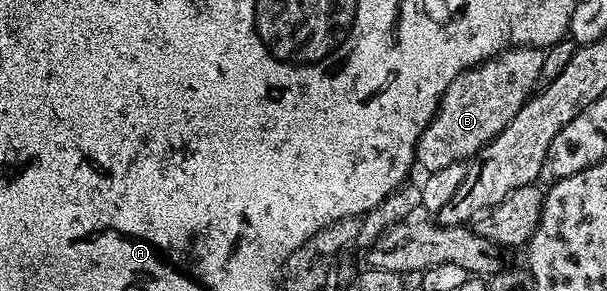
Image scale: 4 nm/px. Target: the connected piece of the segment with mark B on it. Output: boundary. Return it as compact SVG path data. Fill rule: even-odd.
M508 48L499 52L491 60L485 60L466 72L462 72L448 86L438 104L438 113L428 122L424 134L420 134L414 159L417 167L423 168L423 173L429 174L436 170L444 170L444 166L452 166L452 162L466 162L477 156L489 140L494 140L512 118L525 106L527 100L534 95L536 85L543 69L545 51L540 48Z

